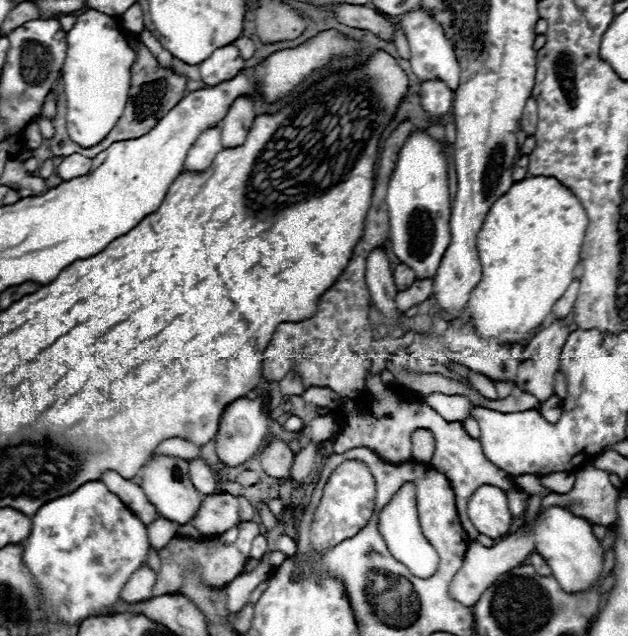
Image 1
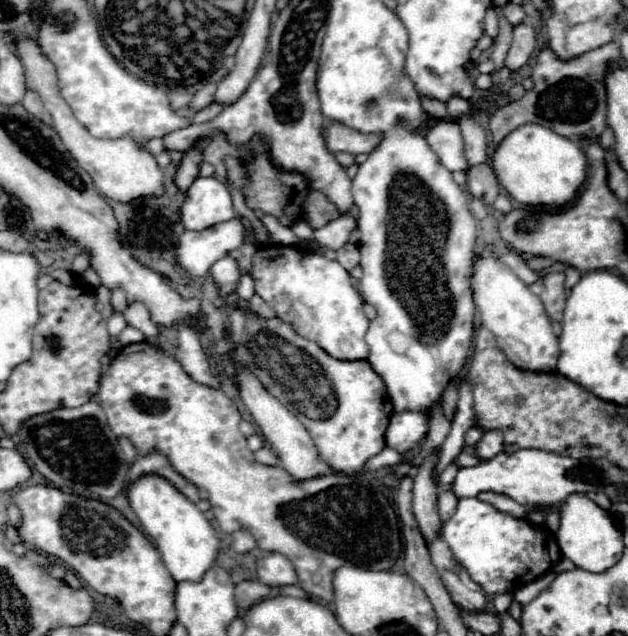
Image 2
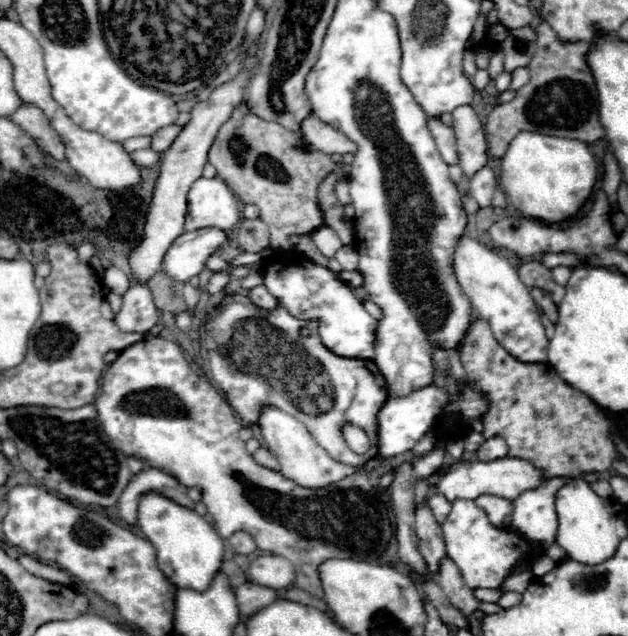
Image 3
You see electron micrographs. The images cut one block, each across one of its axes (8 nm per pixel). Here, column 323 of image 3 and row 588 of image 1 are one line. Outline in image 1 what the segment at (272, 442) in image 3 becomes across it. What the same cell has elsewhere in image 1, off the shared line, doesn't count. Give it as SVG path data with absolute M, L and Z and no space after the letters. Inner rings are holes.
M520 528L516 534L506 536L504 540L500 540L498 544L494 544L490 548L486 548L478 542L470 542L468 550L464 554L462 568L454 574L454 578L448 586L448 596L468 608L474 606L478 602L478 598L484 594L484 590L492 586L492 582L496 582L508 570L520 566L524 562L524 558L528 558L532 552L534 552L534 536L532 536L532 530L524 530L524 528Z

